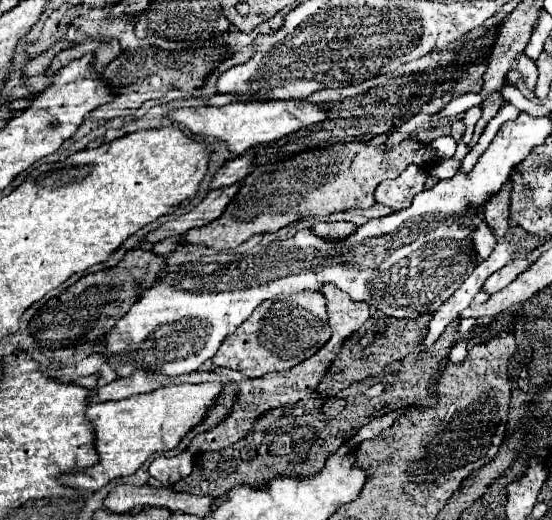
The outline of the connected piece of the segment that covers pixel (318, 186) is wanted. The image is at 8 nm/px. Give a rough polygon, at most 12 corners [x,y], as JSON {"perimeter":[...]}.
{"perimeter":[[343,141],[257,167],[181,245],[225,251],[375,203],[423,143]]}

